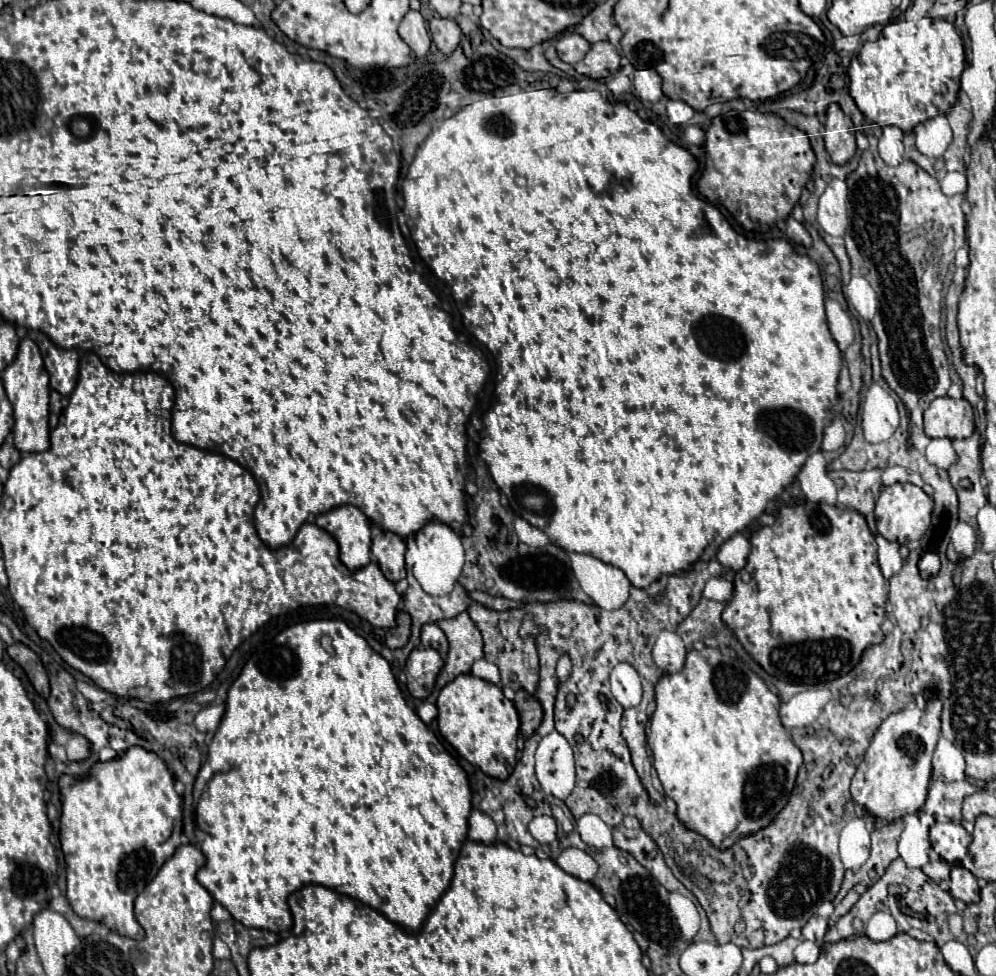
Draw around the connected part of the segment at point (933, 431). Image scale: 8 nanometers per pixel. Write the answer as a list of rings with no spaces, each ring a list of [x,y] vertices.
[[[936,397],[924,411],[924,433],[928,437],[966,439],[974,433],[974,411],[966,399]]]

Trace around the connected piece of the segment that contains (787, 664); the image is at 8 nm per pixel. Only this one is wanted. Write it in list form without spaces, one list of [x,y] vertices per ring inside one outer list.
[[[820,503],[820,505],[796,505],[796,507],[782,507],[774,525],[770,527],[762,527],[760,531],[756,531],[750,537],[751,549],[748,555],[747,564],[744,571],[740,571],[734,577],[734,595],[728,601],[724,613],[722,613],[722,621],[724,625],[734,633],[734,637],[742,643],[742,647],[746,649],[746,653],[760,663],[760,667],[780,679],[780,681],[788,681],[788,683],[800,683],[800,685],[818,685],[818,683],[826,683],[832,679],[838,679],[846,673],[850,673],[858,663],[860,657],[864,653],[864,649],[868,649],[870,645],[878,645],[884,641],[884,631],[882,631],[882,623],[886,619],[886,595],[888,595],[888,581],[884,579],[880,567],[878,567],[878,559],[876,559],[876,541],[874,535],[870,533],[866,519],[856,513],[856,511],[840,511],[838,507]]]

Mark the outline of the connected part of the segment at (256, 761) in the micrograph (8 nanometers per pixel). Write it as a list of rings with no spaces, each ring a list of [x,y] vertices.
[[[306,621],[288,627],[274,639],[274,649],[264,659],[248,661],[240,673],[240,677],[232,683],[226,701],[226,715],[216,731],[208,761],[196,777],[193,788],[194,805],[196,807],[196,825],[208,835],[220,839],[230,845],[234,865],[220,865],[222,869],[200,869],[196,879],[198,883],[224,905],[230,915],[246,927],[266,929],[272,933],[280,933],[292,929],[292,913],[286,903],[292,891],[298,891],[304,885],[324,885],[338,893],[344,893],[372,909],[380,911],[388,921],[404,927],[404,931],[420,931],[424,919],[436,907],[442,893],[448,889],[454,861],[460,853],[464,839],[468,837],[468,815],[472,811],[472,789],[466,771],[458,765],[458,761],[444,749],[438,737],[424,725],[424,721],[406,705],[392,669],[384,657],[374,653],[370,645],[356,635],[344,621]]]

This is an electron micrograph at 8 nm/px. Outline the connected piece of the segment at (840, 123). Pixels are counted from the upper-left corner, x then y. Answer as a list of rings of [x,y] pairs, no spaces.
[[[832,103],[826,113],[826,125],[824,125],[824,143],[826,151],[836,165],[844,165],[856,151],[856,139],[854,139],[854,123],[852,119],[836,105]]]

